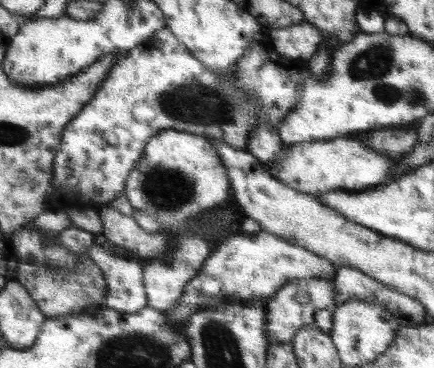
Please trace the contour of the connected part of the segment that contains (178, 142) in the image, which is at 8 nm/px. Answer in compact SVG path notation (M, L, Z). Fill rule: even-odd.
M160 130L143 149L135 168L127 175L124 195L134 210L145 210L162 221L167 232L180 232L191 217L225 202L231 182L217 147L203 135Z

